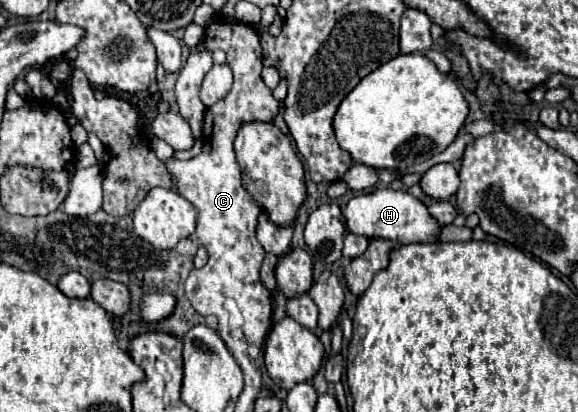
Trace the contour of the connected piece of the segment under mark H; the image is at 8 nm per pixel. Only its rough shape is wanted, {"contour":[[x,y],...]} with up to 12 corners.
{"contour":[[407,191],[355,195],[351,233],[435,243],[435,217]]}

